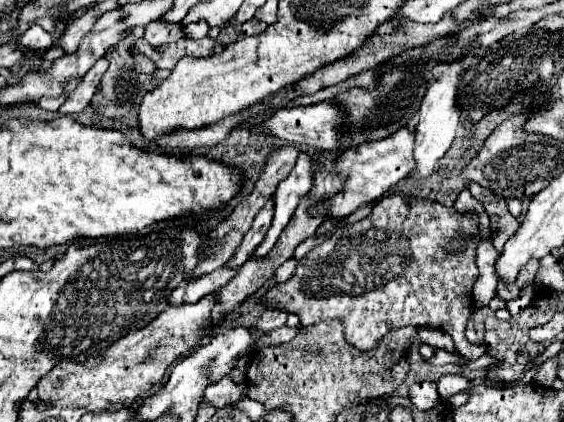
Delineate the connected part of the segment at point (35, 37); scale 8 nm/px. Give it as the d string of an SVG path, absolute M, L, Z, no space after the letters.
M34 24L32 28L28 28L20 38L18 38L18 44L22 46L28 46L28 48L50 48L54 42L52 42L52 36L38 24Z

